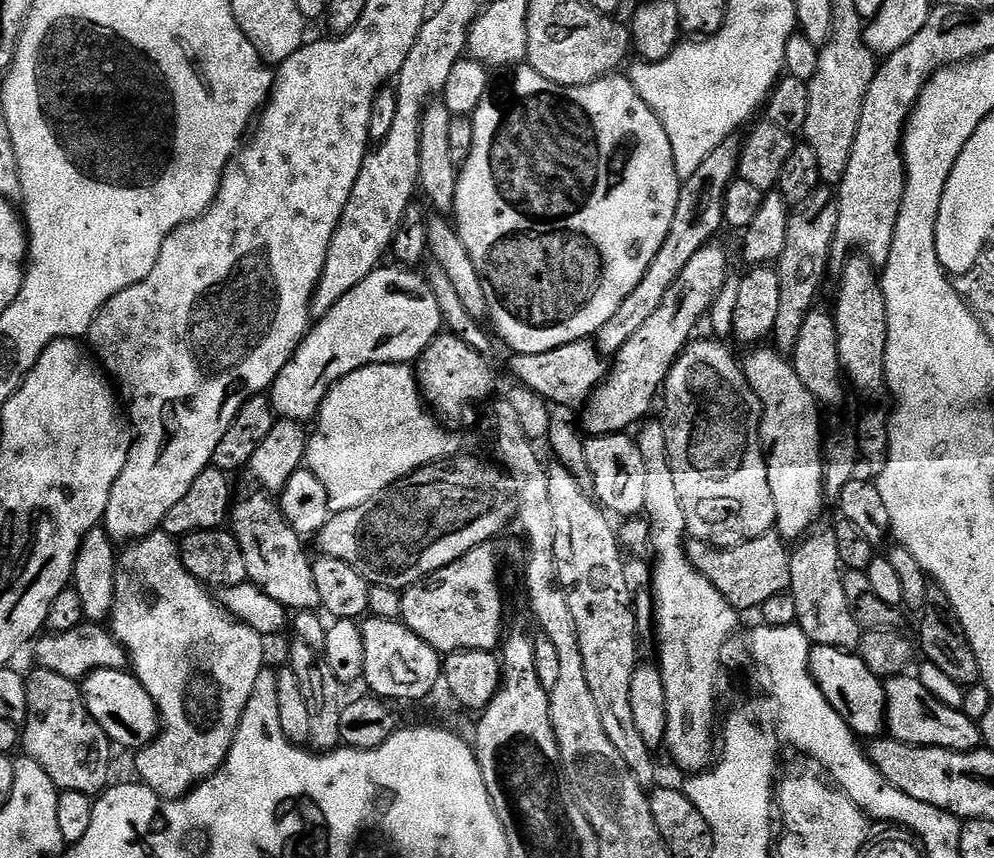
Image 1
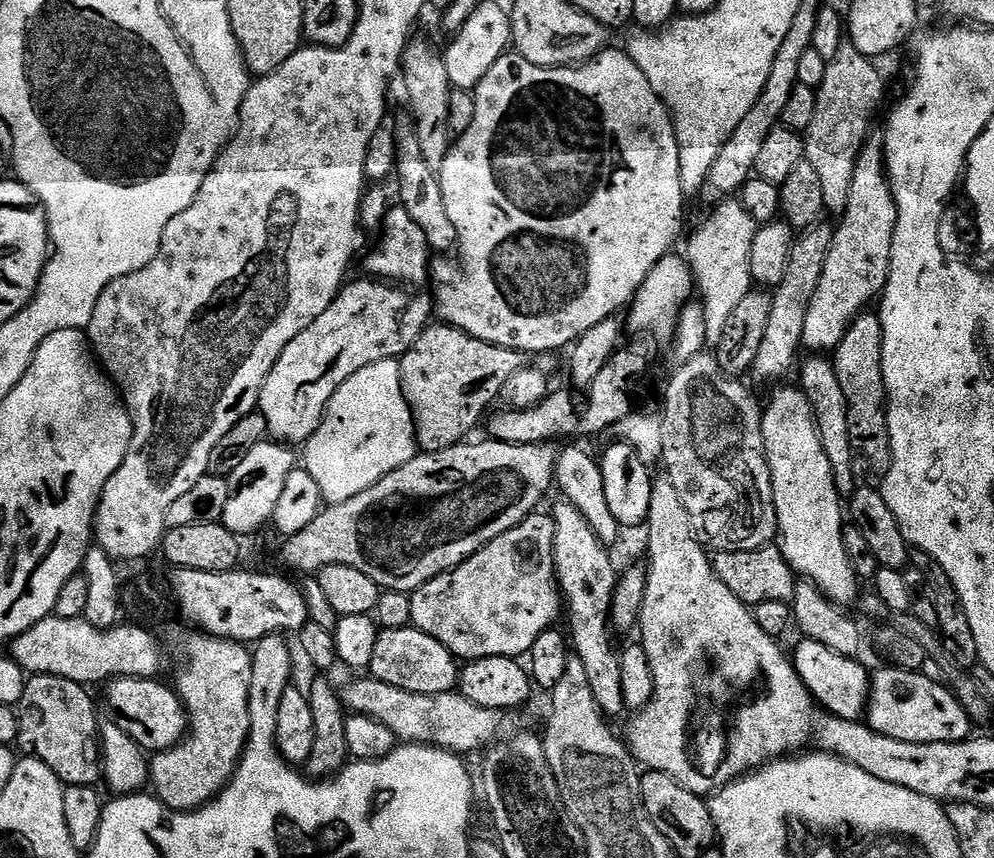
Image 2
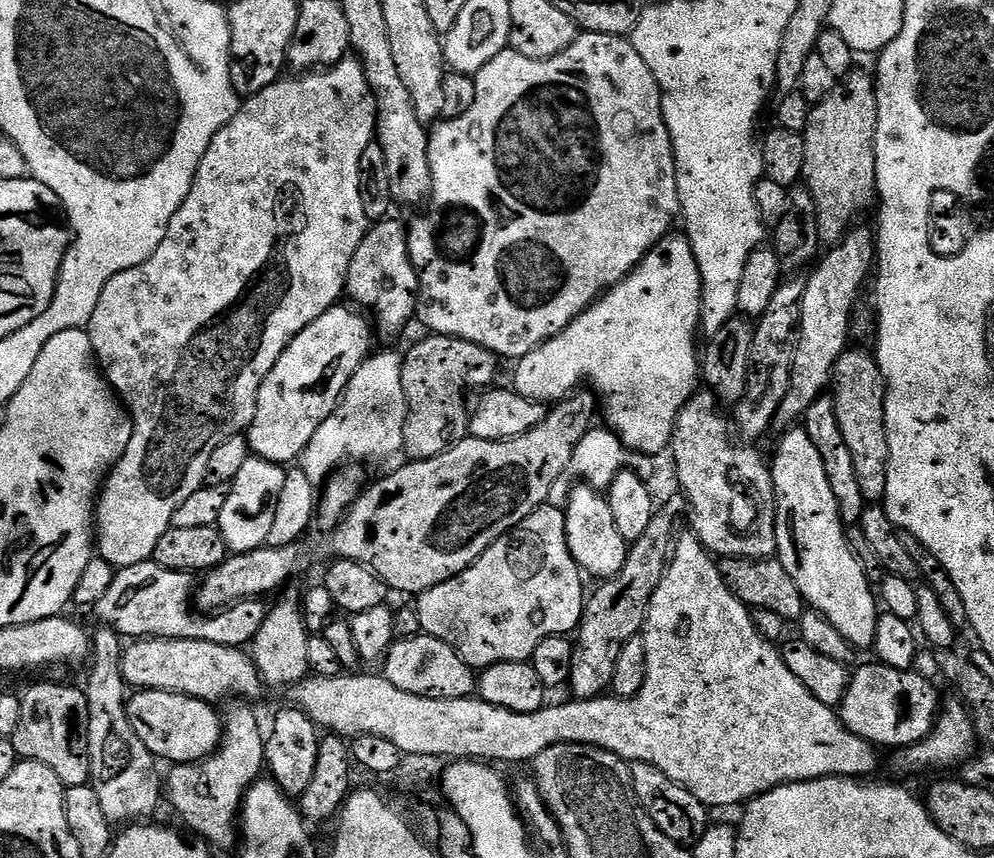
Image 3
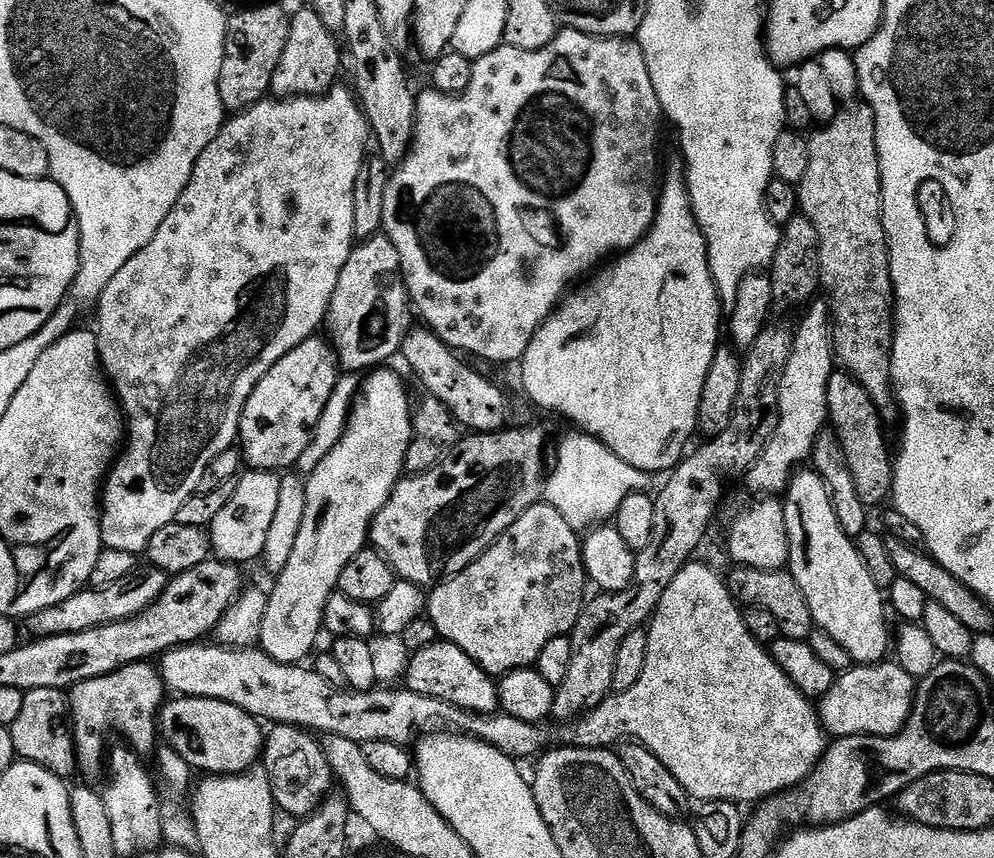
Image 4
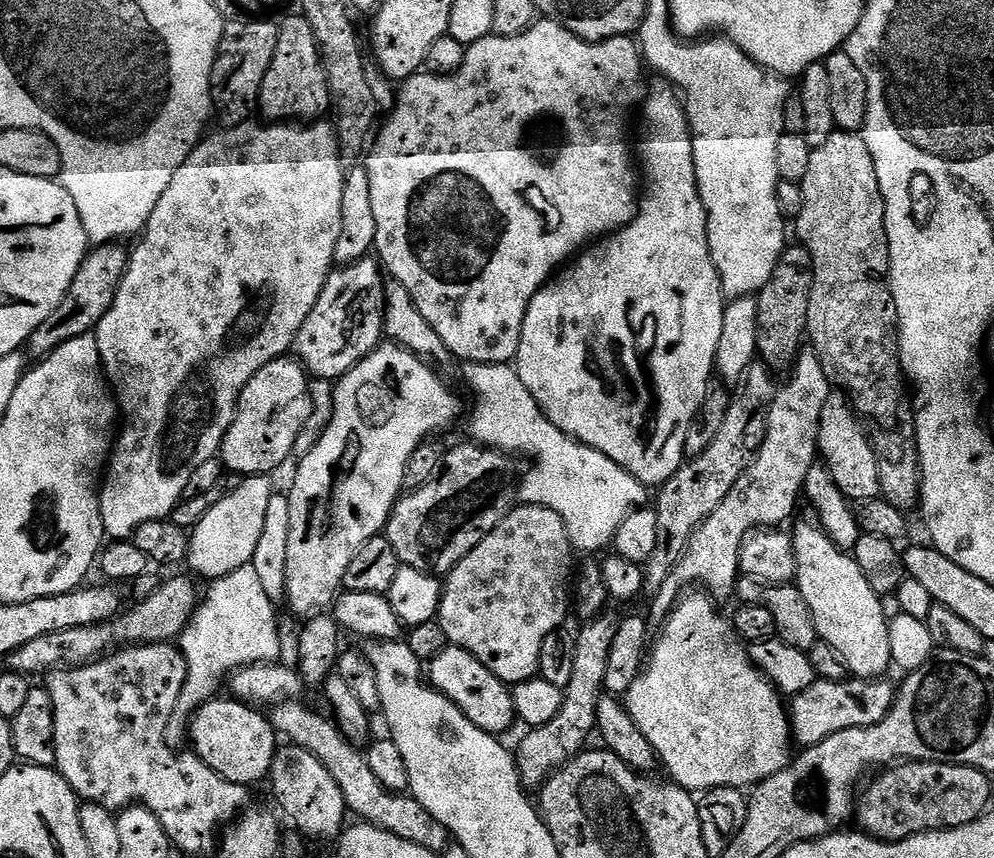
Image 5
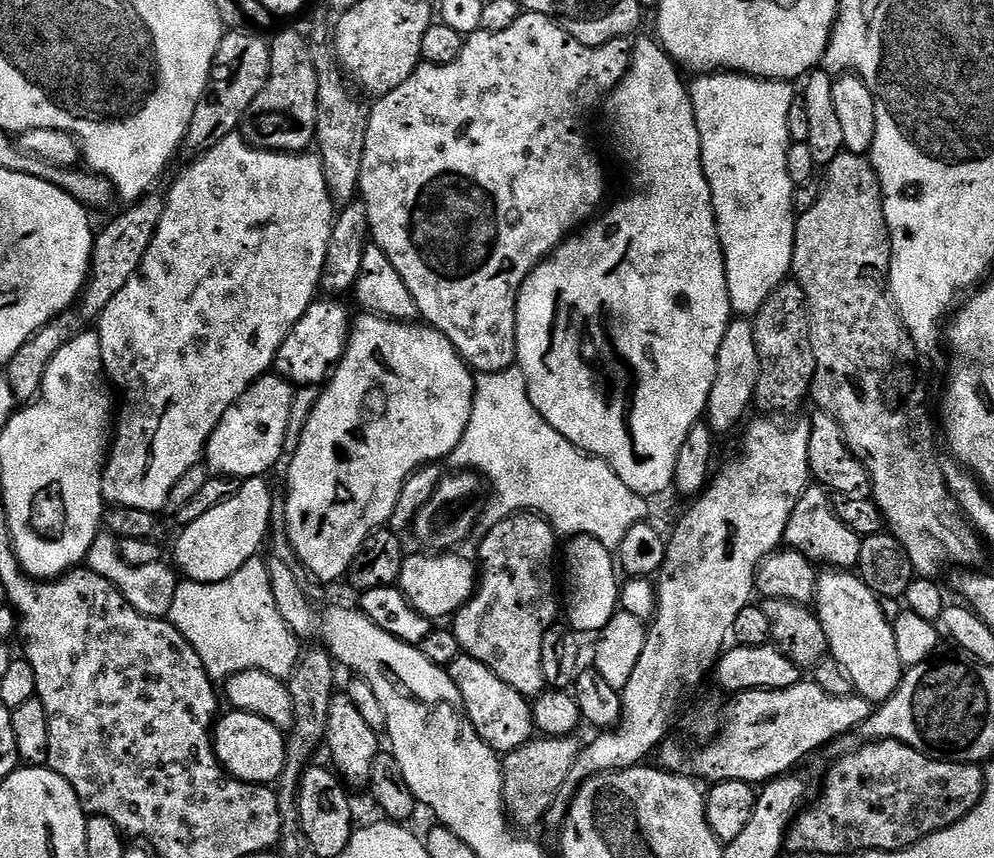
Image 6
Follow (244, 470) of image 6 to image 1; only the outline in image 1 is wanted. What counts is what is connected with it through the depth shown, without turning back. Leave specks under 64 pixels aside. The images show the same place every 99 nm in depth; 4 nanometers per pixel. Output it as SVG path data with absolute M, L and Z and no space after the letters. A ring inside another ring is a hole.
M408 266L388 267L378 267L366 278L362 278L362 282L358 282L350 294L345 294L343 298L338 298L338 302L334 302L334 310L319 317L309 327L300 347L272 383L270 399L277 417L297 422L311 421L324 405L328 391L343 376L349 376L354 370L371 364L411 365L420 359L426 346L430 346L430 342L441 335L444 328L442 310L438 310L438 298L434 298L434 290L430 290L427 279Z

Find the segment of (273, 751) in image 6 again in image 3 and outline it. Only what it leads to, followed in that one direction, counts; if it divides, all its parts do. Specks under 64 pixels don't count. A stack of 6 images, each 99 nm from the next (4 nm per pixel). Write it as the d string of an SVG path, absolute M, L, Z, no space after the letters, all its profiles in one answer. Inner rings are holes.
M136 690L128 698L128 717L130 726L134 726L134 734L142 738L142 746L146 746L146 750L150 750L161 761L169 760L172 766L197 764L220 747L224 739L224 721L221 713L212 708L215 707L209 701L162 690Z

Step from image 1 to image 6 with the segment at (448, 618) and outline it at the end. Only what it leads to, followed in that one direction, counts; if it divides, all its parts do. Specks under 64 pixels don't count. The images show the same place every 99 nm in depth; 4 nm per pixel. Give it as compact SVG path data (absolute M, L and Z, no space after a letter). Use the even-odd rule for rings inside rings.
M517 512L483 534L478 559L482 583L476 595L460 607L451 621L452 633L458 638L463 655L482 662L506 686L529 698L541 696L546 691L542 638L562 612L561 597L556 597L558 533L543 516Z

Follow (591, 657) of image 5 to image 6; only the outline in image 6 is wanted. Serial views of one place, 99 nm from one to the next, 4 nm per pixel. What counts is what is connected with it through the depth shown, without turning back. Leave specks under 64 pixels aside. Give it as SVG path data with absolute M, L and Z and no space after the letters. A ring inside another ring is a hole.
M575 735L533 738L503 757L504 806L513 825L524 829L547 817L580 753L582 744L576 739Z

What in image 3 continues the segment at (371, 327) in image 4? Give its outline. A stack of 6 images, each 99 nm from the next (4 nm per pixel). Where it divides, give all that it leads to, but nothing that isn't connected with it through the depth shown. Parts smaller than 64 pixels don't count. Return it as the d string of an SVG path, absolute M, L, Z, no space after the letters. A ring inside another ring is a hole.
M392 219L375 221L369 227L358 250L354 250L346 285L347 295L352 295L355 303L370 313L375 331L384 336L398 335L411 320L417 319L420 307L420 279L410 258L408 230Z

